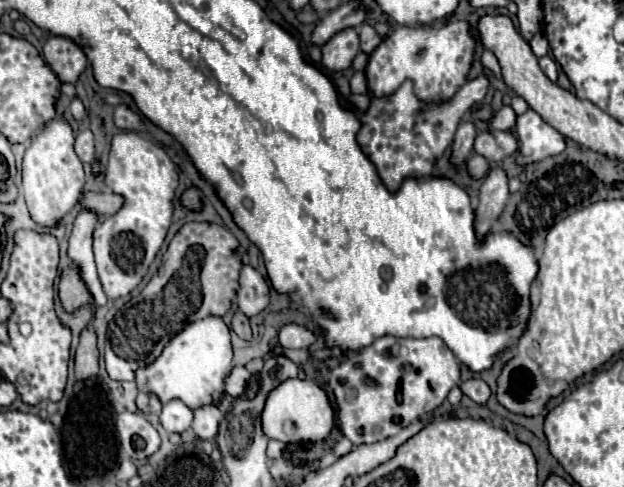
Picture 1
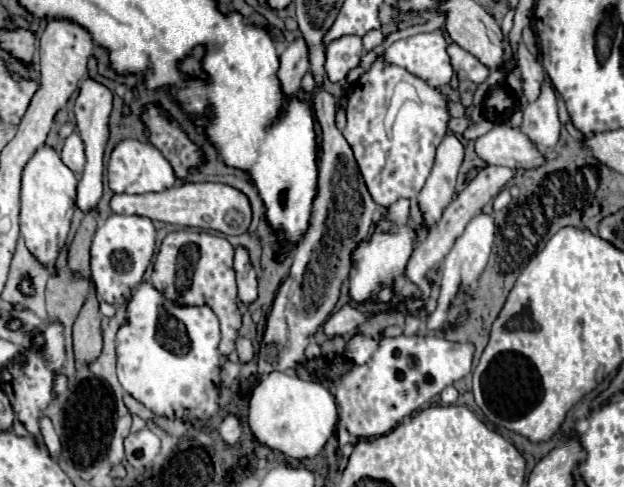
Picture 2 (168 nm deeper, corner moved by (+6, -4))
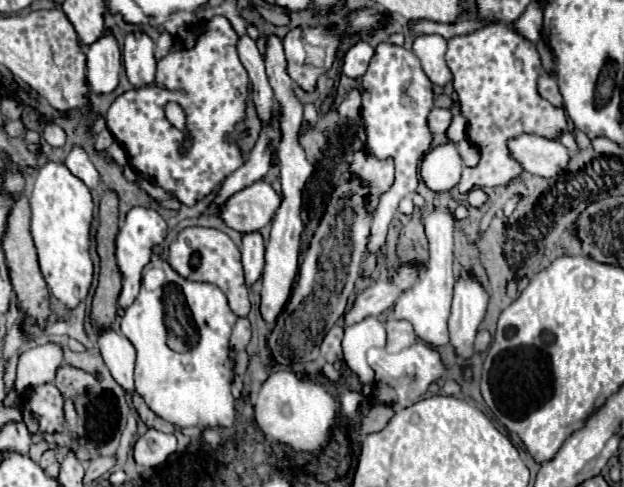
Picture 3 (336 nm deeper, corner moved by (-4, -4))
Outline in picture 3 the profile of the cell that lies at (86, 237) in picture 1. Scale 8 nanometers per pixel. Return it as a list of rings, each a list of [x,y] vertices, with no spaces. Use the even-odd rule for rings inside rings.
[[[104,32],[102,38],[86,50],[86,84],[98,96],[114,92],[118,88],[120,66],[120,48],[114,36]]]

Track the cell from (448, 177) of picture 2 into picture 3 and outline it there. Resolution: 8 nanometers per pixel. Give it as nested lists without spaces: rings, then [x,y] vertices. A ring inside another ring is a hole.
[[[442,200],[434,202],[434,210],[430,212],[430,216],[424,220],[424,230],[426,230],[426,238],[428,238],[428,246],[430,246],[430,260],[428,260],[428,270],[426,274],[410,288],[406,290],[394,310],[392,316],[396,320],[408,320],[414,326],[414,332],[428,344],[432,344],[434,348],[448,344],[448,328],[446,328],[446,320],[450,314],[450,304],[452,304],[452,288],[454,288],[454,270],[452,270],[452,260],[454,260],[454,216],[448,210],[446,204],[442,204]]]

